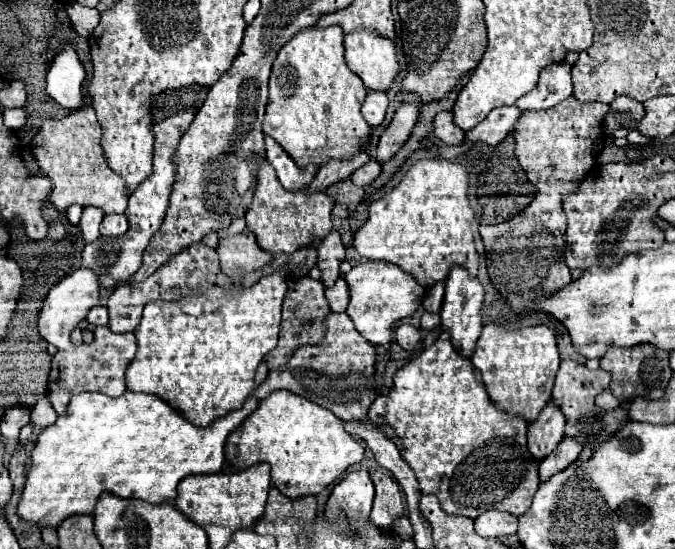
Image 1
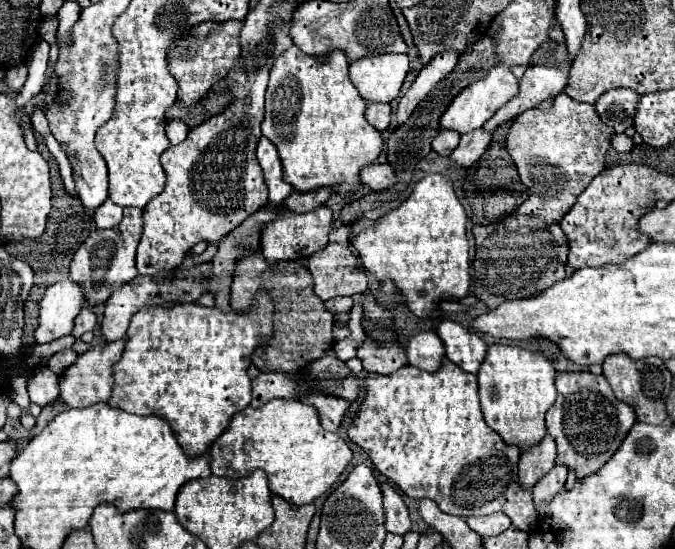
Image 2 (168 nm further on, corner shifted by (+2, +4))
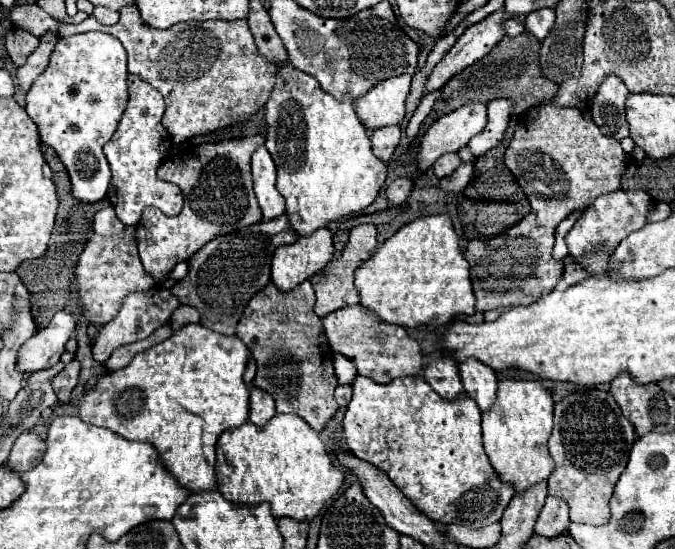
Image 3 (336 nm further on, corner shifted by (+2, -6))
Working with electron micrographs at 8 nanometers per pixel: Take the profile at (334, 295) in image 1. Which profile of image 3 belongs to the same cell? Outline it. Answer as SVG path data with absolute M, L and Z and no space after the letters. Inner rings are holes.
M360 303L332 311L332 315L326 315L322 323L332 351L352 359L358 375L362 377L370 377L376 383L390 383L396 377L418 375L422 369L420 345L412 337L408 337L404 327L384 323L378 315L374 315Z

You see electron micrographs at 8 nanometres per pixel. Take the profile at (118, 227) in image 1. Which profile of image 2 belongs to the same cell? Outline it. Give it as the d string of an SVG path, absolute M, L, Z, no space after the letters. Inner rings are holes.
M106 199L94 213L94 223L100 229L108 229L120 221L122 221L122 207L112 203L110 199Z

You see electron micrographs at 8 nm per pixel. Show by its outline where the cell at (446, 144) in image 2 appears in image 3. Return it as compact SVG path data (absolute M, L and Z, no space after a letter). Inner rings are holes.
M444 153L440 159L436 159L436 163L434 163L434 173L436 173L436 177L446 177L446 175L450 175L458 165L462 163L462 159L460 159L460 155L458 153Z

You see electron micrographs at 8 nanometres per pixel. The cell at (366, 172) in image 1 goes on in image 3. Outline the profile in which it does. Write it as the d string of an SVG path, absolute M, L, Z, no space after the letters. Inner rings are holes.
M398 177L398 179L394 179L394 181L386 187L386 193L384 193L384 195L386 195L386 199L388 199L392 205L402 205L402 203L406 201L410 189L412 189L412 181Z

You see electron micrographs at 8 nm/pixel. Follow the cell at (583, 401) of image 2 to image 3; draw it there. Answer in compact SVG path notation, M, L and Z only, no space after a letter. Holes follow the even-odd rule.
M576 391L554 405L554 429L548 447L556 467L548 477L548 495L558 495L568 501L570 521L588 525L604 525L608 521L608 501L628 463L634 441L636 433L632 423L622 415L608 391Z

